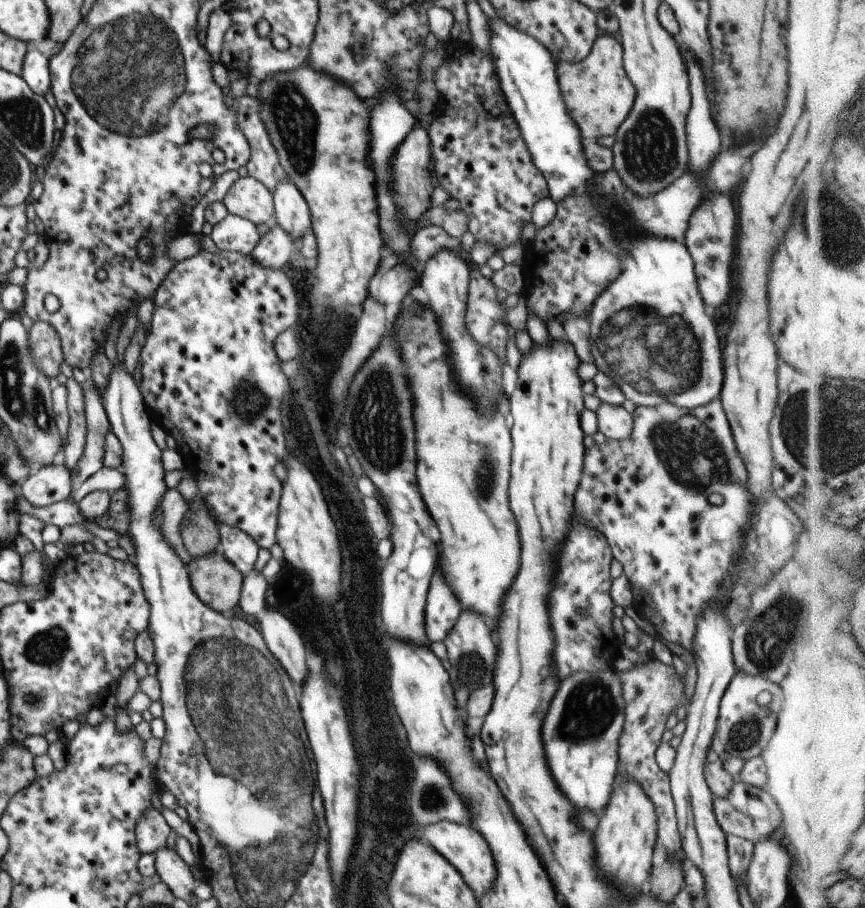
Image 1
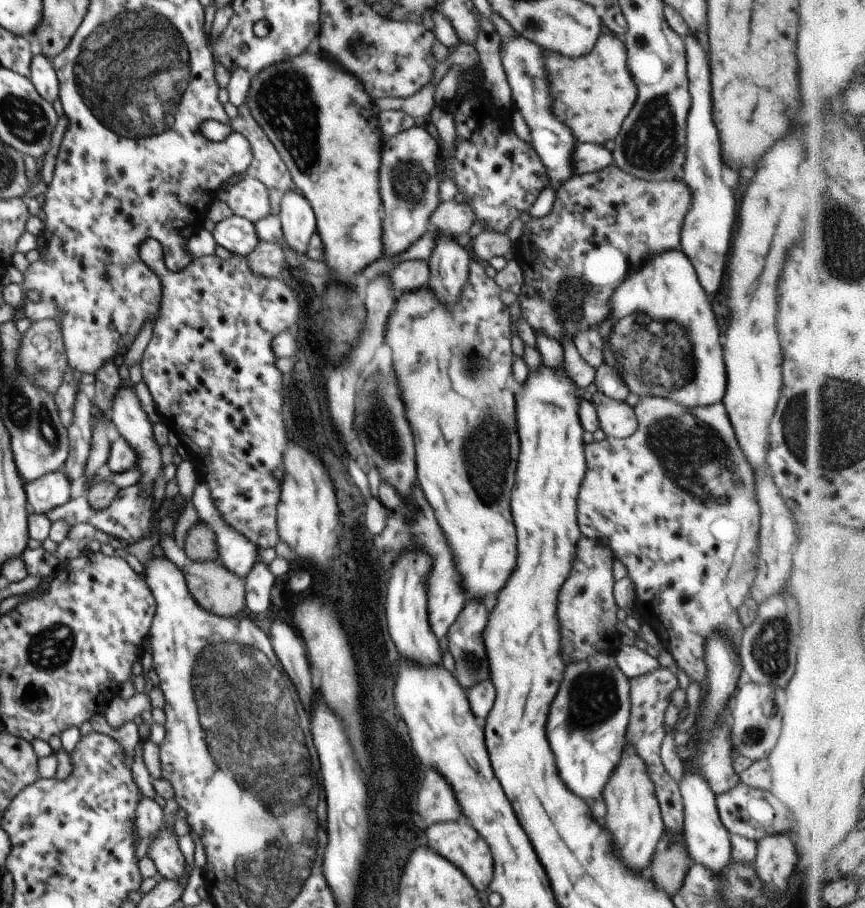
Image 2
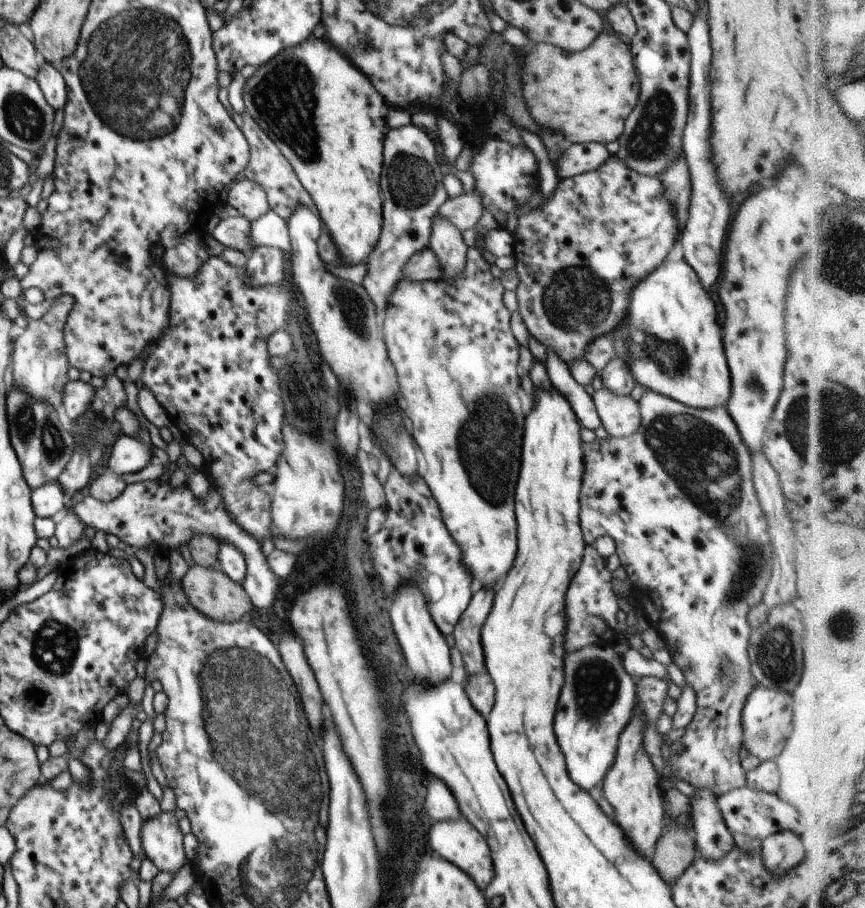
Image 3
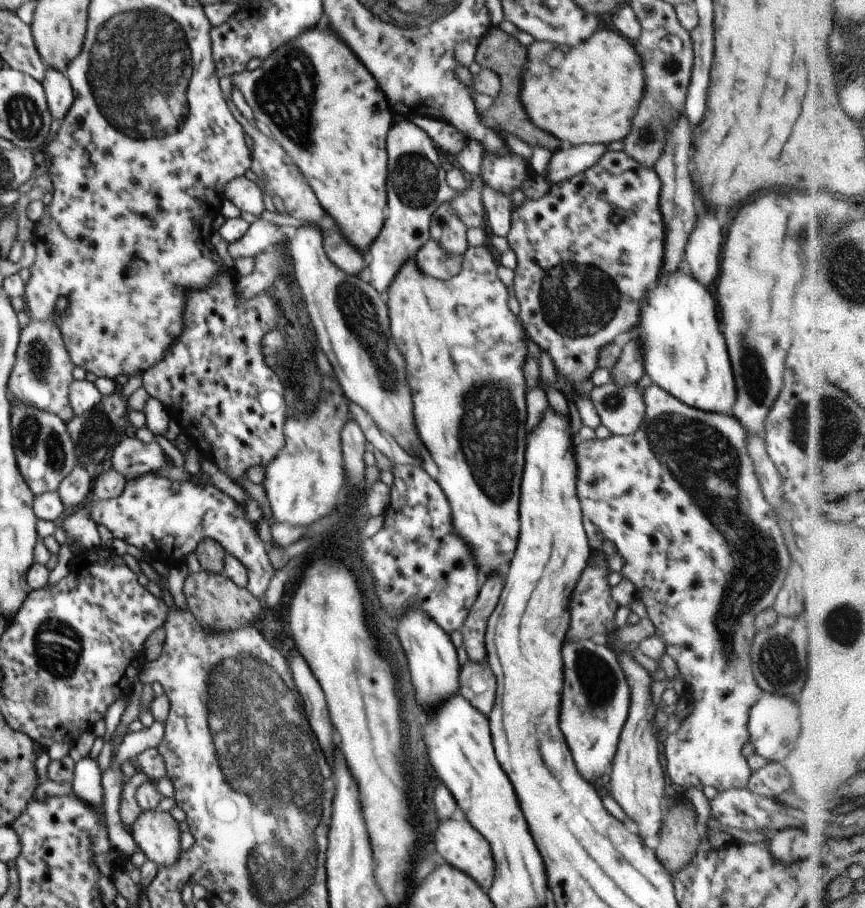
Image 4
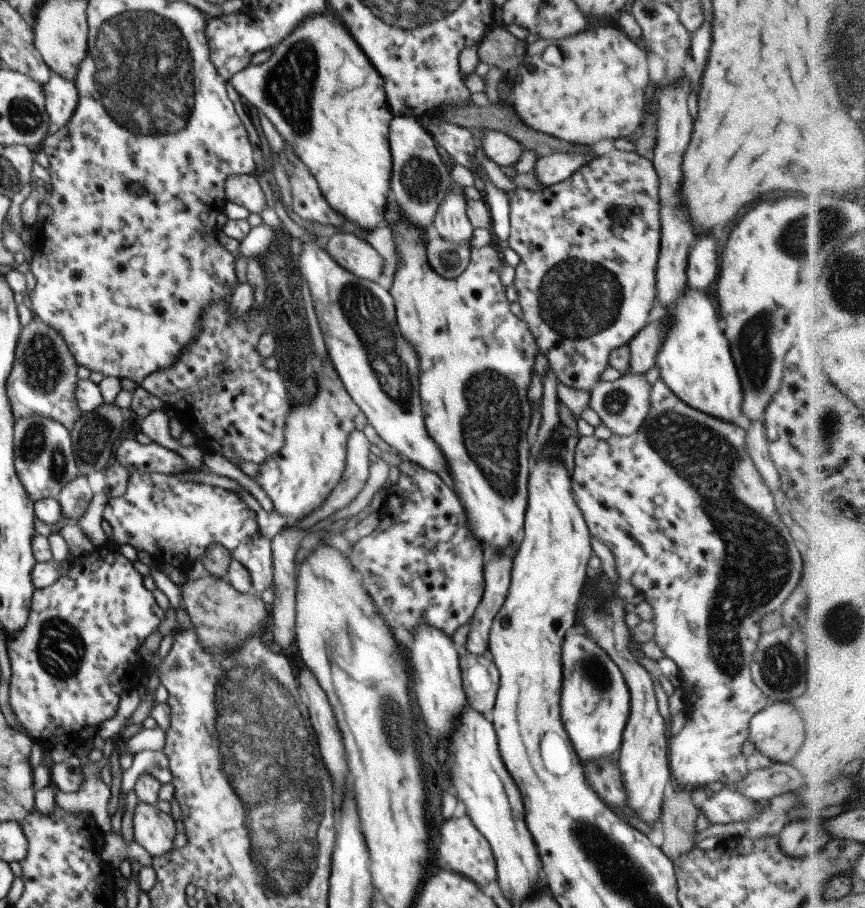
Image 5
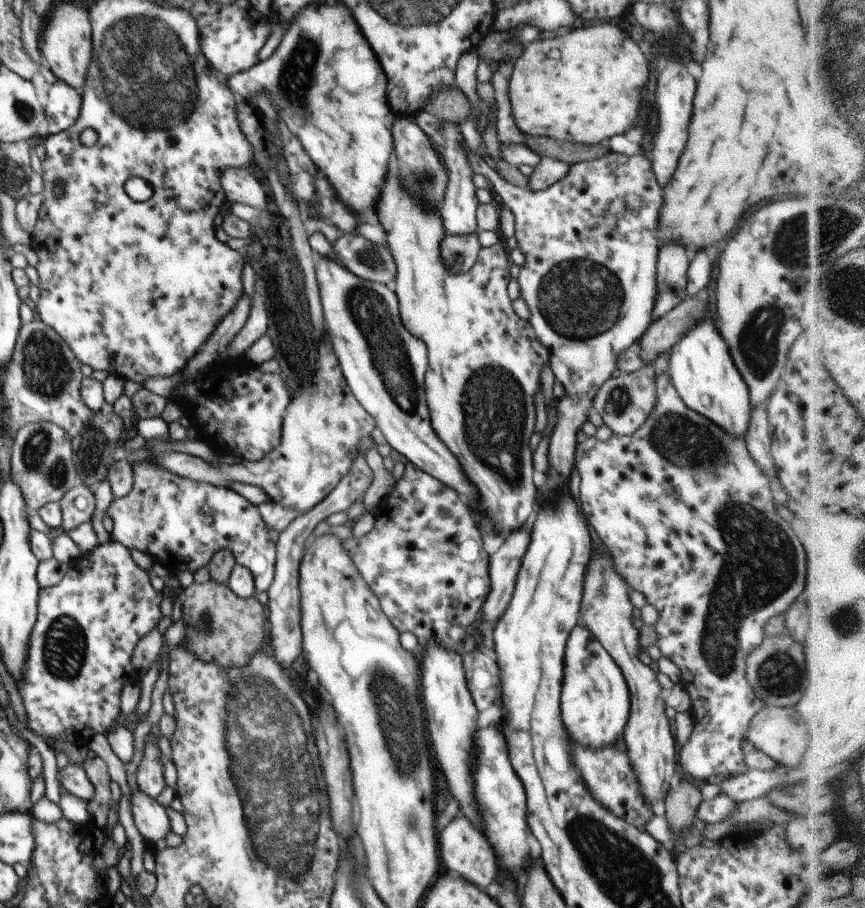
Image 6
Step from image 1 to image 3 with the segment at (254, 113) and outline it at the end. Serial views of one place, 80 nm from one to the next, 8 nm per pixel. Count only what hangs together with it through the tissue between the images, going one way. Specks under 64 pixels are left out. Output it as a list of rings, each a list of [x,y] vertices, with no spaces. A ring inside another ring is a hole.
[[[244,112],[238,114],[238,116],[232,116],[232,120],[244,133],[250,147],[251,157],[248,166],[244,170],[246,176],[264,189],[270,208],[285,220],[293,214],[297,205],[304,205],[306,208],[316,211],[312,197],[300,182],[288,159],[280,152],[276,143],[258,126],[252,116]]]

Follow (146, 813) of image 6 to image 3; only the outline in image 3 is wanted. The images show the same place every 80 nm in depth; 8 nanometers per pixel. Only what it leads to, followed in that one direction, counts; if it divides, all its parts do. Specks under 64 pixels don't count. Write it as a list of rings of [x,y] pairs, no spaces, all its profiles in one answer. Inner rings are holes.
[[[173,806],[157,817],[146,819],[141,825],[141,846],[160,871],[177,873],[186,864],[182,846],[182,832]]]

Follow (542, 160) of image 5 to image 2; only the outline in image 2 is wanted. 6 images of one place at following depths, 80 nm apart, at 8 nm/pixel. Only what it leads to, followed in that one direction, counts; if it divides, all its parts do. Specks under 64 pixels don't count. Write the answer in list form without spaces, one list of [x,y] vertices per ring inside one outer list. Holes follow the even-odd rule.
[[[576,144],[572,154],[573,172],[578,175],[596,172],[613,164],[613,153],[603,144]]]

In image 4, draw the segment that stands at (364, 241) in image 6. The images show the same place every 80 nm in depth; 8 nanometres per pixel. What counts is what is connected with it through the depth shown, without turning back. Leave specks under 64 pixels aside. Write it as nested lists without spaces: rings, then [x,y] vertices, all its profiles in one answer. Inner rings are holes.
[[[331,231],[324,235],[323,247],[328,258],[340,270],[349,275],[356,276],[365,269],[366,260],[362,256],[362,252],[351,245],[349,240],[340,232]]]

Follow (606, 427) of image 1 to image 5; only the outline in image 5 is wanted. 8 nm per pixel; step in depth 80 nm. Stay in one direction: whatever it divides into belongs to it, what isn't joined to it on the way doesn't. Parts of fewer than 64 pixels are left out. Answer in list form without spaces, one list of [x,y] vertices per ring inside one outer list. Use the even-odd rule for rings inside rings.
[[[626,373],[615,381],[600,381],[590,392],[589,406],[601,418],[601,423],[610,428],[614,435],[633,435],[643,423],[650,408],[651,388],[646,373]]]

